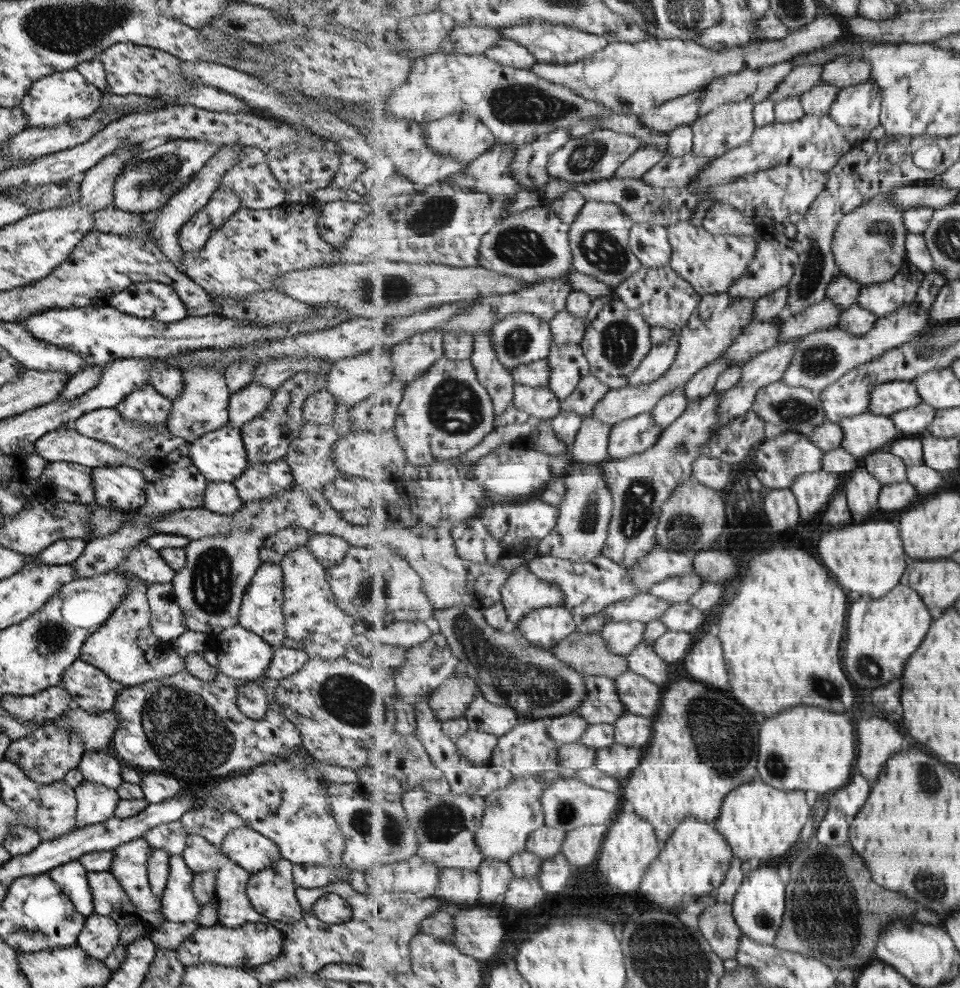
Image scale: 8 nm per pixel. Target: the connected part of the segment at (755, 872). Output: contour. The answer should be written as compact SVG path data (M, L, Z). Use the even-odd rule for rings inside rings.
M759 863L745 874L737 896L733 902L733 914L743 934L757 942L773 945L780 928L784 924L787 907L786 885L783 884L779 870L773 864Z

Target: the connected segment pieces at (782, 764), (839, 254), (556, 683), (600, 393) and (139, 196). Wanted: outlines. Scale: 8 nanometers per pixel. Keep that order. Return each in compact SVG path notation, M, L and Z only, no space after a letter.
M811 706L787 708L779 716L767 718L761 726L759 778L784 791L838 791L849 784L853 771L857 770L853 764L857 752L855 726L843 714Z
M891 193L877 195L853 212L844 215L834 234L833 250L838 273L860 282L862 286L893 280L908 258L908 228L904 208L893 204Z
M461 605L445 610L436 610L434 618L439 623L440 632L447 638L453 654L463 662L468 676L477 682L482 695L489 701L502 707L514 708L520 720L550 719L575 712L585 702L588 688L585 675L573 669L571 664L561 660L550 649L531 645L523 633L511 627L506 630L493 628L485 619L483 610L472 605Z
M587 374L580 378L573 394L562 401L561 414L577 412L581 416L591 414L596 404L610 391L600 378Z
M169 139L165 144L132 157L121 169L113 186L111 206L121 212L133 212L139 216L145 212L155 212L166 205L173 194L193 180L197 172L205 166L213 154L223 145L213 145L207 141Z

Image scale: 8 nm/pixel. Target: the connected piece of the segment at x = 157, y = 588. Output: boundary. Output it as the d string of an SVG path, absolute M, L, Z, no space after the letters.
M148 584L146 601L149 609L149 630L155 638L172 644L188 630L185 627L183 614L177 607L171 584Z

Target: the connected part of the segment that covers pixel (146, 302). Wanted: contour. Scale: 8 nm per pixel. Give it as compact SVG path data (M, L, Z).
M142 281L112 294L108 305L119 312L141 319L172 323L187 316L186 308L177 293L156 281Z

